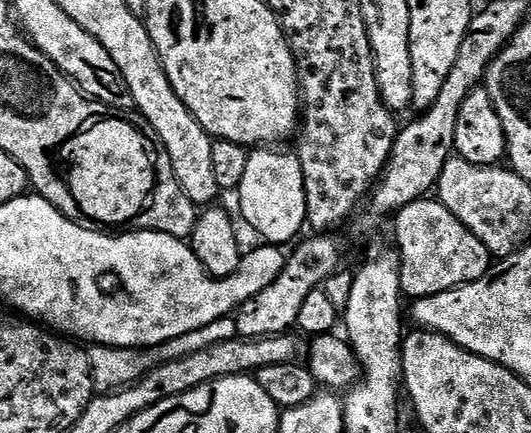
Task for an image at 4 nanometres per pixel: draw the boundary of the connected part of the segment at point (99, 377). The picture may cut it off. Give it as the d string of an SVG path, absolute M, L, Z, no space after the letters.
M227 316L208 324L204 328L200 328L196 332L188 332L184 336L174 338L170 342L163 342L162 345L153 348L91 345L88 353L94 389L98 394L109 394L111 390L120 390L124 386L133 386L152 367L158 366L162 362L171 362L177 358L183 358L192 352L200 352L200 348L208 348L208 344L220 344L220 340L236 337L239 337L239 335L235 319Z

